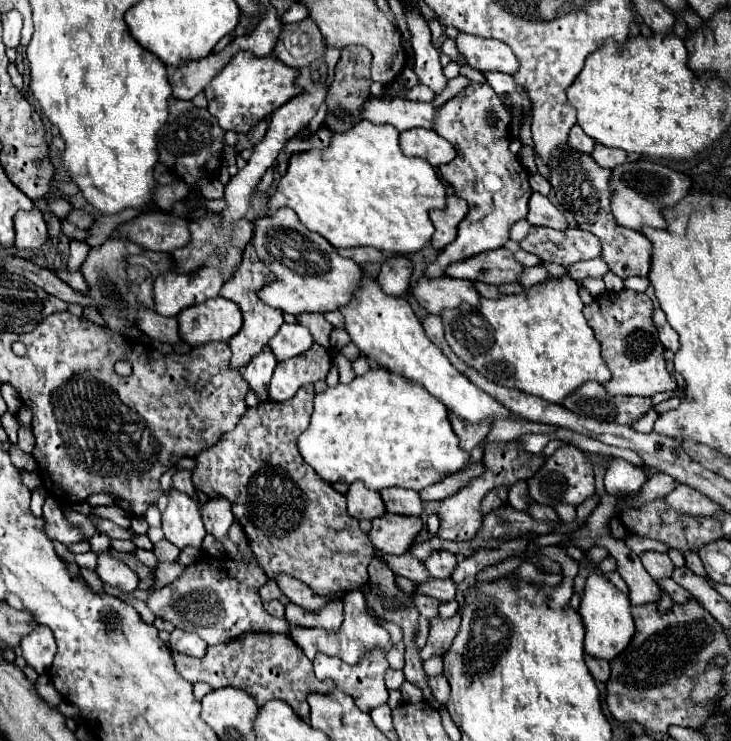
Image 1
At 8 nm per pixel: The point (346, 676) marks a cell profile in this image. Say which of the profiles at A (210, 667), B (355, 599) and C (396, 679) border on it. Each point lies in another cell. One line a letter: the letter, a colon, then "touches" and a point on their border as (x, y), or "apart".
A: touches (322, 679)
B: touches (344, 660)
C: touches (384, 679)

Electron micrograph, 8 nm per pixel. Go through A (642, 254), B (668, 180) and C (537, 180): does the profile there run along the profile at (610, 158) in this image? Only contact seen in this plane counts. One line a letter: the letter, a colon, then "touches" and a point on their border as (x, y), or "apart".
A: touches (598, 164)
B: touches (625, 162)
C: apart

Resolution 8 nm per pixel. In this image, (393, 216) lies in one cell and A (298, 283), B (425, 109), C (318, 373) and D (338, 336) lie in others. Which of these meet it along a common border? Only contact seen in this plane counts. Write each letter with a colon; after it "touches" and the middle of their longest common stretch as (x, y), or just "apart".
A: touches (303, 224)
B: touches (381, 124)
C: apart
D: apart

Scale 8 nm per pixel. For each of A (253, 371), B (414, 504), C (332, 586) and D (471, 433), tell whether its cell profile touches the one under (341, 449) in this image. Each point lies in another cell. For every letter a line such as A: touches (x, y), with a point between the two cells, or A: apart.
A: apart
B: touches (399, 486)
C: touches (300, 452)
D: touches (456, 436)

